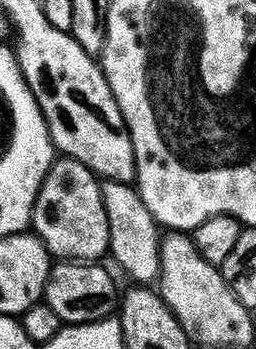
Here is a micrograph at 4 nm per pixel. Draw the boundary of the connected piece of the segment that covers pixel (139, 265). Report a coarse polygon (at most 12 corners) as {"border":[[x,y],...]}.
{"border":[[101,182],[110,255],[142,287],[161,278],[158,221],[134,185]]}

